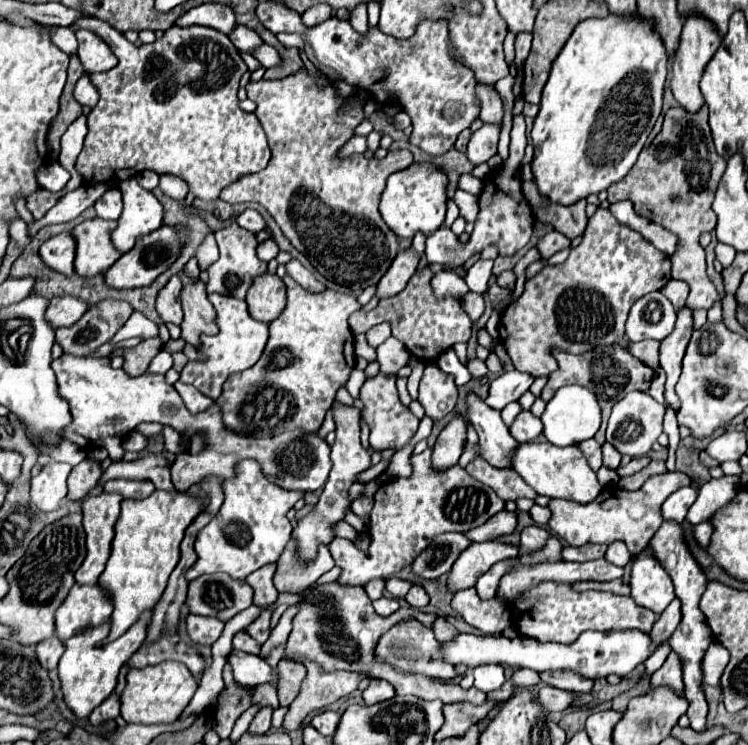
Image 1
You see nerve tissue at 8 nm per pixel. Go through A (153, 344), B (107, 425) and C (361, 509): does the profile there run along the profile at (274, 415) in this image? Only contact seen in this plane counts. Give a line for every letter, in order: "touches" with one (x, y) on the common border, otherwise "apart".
A: apart
B: touches (253, 436)
C: apart

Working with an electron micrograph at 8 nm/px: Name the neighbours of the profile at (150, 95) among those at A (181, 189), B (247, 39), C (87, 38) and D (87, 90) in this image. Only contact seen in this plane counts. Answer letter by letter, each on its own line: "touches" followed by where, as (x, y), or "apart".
A: touches (179, 177)
B: touches (232, 43)
C: touches (107, 45)
D: touches (95, 89)

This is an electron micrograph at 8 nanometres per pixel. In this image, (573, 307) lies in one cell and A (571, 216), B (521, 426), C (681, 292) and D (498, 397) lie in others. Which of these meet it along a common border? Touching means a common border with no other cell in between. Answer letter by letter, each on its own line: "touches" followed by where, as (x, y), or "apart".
A: touches (585, 226)
B: apart
C: touches (665, 284)
D: touches (524, 372)

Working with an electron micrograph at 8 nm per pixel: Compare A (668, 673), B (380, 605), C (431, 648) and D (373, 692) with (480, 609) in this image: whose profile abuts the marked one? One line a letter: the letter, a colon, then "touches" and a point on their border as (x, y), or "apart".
A: apart
B: apart
C: apart
D: apart

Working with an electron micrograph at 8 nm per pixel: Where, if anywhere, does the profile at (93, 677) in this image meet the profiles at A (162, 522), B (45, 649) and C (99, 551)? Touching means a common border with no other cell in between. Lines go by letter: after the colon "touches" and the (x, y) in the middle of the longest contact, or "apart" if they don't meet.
A: touches (126, 631)
B: touches (61, 654)
C: apart

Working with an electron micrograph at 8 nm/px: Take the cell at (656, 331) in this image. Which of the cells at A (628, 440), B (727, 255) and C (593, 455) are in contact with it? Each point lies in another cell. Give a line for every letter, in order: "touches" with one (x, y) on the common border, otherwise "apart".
A: apart
B: apart
C: apart

